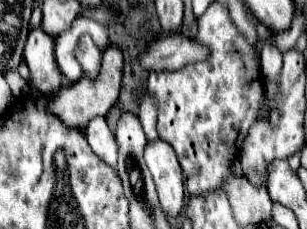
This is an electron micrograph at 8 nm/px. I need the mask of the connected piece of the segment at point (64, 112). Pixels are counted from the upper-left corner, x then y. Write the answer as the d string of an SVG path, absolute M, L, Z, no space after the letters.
M109 45L103 51L103 63L101 63L101 71L97 79L95 81L79 79L77 83L69 87L61 87L57 93L53 93L53 101L49 101L49 113L57 113L57 117L61 117L61 121L73 129L85 129L91 117L97 117L97 115L105 117L107 111L117 101L119 87L121 87L121 75L123 75L123 55L117 45Z

